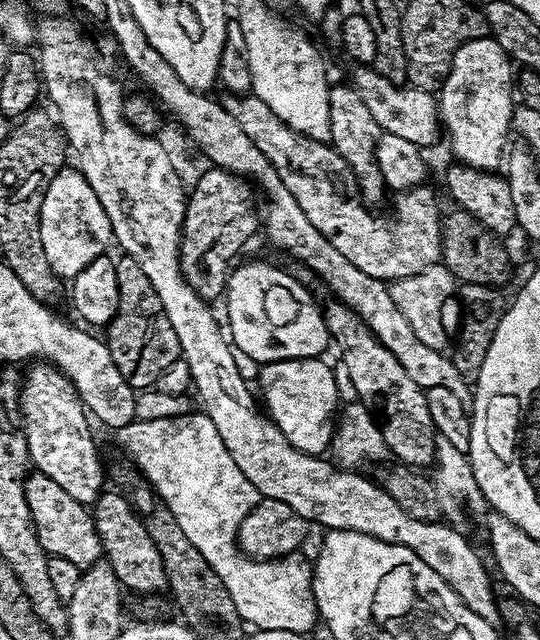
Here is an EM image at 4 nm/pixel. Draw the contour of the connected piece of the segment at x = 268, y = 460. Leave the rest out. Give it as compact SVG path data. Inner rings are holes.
M45 17L42 21L40 18L35 25L35 41L38 46L41 44L39 68L43 93L46 98L49 96L50 103L57 108L56 120L59 122L59 128L65 135L72 156L73 153L77 156L76 168L85 181L91 183L91 191L95 191L99 203L103 203L103 211L111 223L113 241L121 244L120 252L135 259L135 263L139 263L139 267L146 273L151 287L155 287L155 295L159 295L159 303L163 303L163 311L167 311L167 319L171 327L175 327L175 335L179 339L181 348L181 359L185 360L190 368L192 388L195 393L197 391L202 403L201 411L211 419L211 423L215 424L215 431L219 433L224 447L230 452L231 459L238 464L239 471L243 471L243 475L251 479L251 483L262 498L270 497L279 499L279 503L287 503L291 511L295 511L303 520L314 526L325 525L326 530L342 529L366 533L380 541L397 543L415 551L415 555L419 555L419 559L423 559L423 563L427 563L427 567L431 567L431 571L435 571L439 579L449 584L451 591L459 595L459 599L467 608L475 611L475 615L479 615L484 621L496 622L499 609L497 613L497 597L493 594L493 585L489 582L489 575L480 557L468 539L461 534L460 528L441 521L423 523L419 519L411 519L411 515L407 515L407 511L403 511L399 503L395 503L395 499L391 499L391 495L387 495L387 491L382 489L376 480L368 481L367 478L361 477L365 475L360 472L340 468L328 460L325 462L324 456L299 452L283 435L283 431L279 431L279 427L262 413L255 400L254 390L253 393L249 390L249 385L245 382L236 359L233 358L235 349L230 338L223 332L222 326L221 329L217 326L217 317L209 310L212 308L191 291L191 287L181 274L179 243L187 189L186 186L185 189L181 186L181 177L177 174L168 151L160 145L157 137L143 135L135 131L131 123L127 123L126 94L121 93L121 85L115 78L108 77L97 66L97 61L93 58L92 43L81 34L80 27L71 18Z

